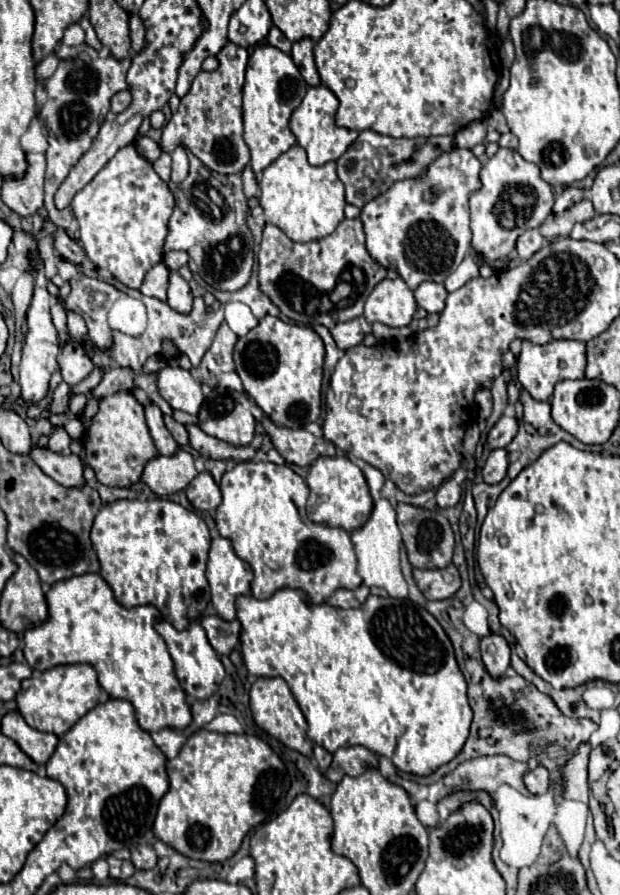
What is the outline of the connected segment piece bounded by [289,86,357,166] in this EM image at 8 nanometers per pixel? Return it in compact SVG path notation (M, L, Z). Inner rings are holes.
M315 86L315 88L307 90L301 106L293 112L293 116L289 120L289 128L295 134L297 144L305 148L311 166L321 166L321 164L327 164L327 162L335 162L357 140L357 132L355 130L339 128L335 124L337 106L339 106L339 100L327 86Z

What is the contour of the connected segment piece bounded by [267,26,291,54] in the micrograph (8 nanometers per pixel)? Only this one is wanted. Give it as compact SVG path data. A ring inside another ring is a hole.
M271 28L269 30L269 34L267 34L267 42L271 44L271 46L275 46L275 48L279 48L281 52L285 52L285 54L289 54L291 52L291 42L283 36L283 32L279 30L279 28Z

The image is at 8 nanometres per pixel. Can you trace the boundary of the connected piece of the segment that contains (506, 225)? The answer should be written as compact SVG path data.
M499 148L497 154L483 164L479 180L481 180L481 188L469 196L471 232L473 232L471 246L475 250L479 250L485 260L501 260L511 254L511 250L515 248L517 236L521 232L525 232L529 228L539 228L541 222L549 216L549 212L553 210L553 200L555 200L553 188L551 188L551 184L541 180L539 168L535 164L525 162L517 150L509 150L509 148Z

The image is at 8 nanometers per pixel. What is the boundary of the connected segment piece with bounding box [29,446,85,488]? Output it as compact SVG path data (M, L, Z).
M39 446L31 448L29 456L57 484L67 486L67 488L81 488L81 484L85 484L83 464L81 464L79 456L75 456L75 454L63 454L63 452L53 454L53 452L43 450Z

